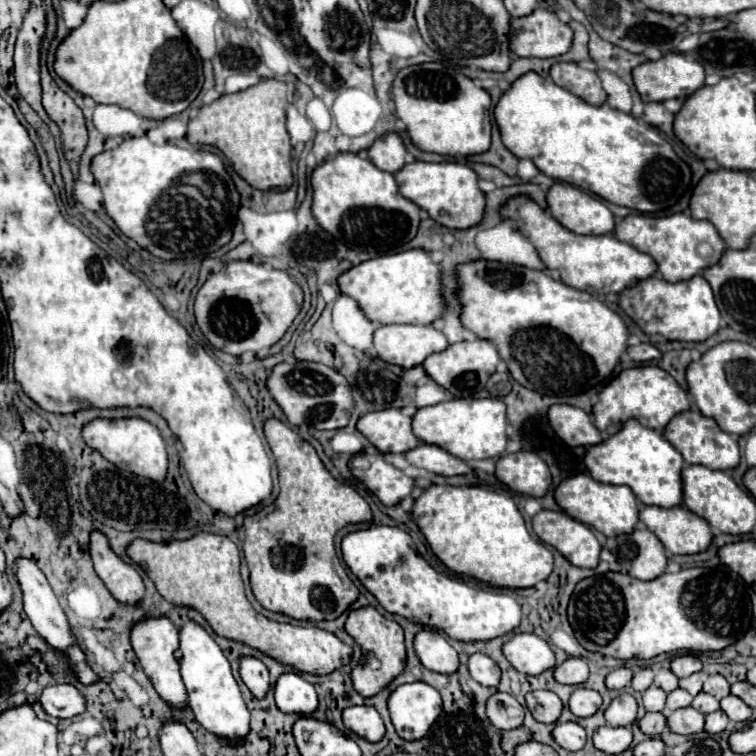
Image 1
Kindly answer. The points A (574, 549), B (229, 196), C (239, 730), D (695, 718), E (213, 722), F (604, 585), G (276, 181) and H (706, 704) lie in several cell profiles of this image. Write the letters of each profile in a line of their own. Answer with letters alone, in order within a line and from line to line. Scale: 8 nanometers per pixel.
A
B
C E
D
F
G
H

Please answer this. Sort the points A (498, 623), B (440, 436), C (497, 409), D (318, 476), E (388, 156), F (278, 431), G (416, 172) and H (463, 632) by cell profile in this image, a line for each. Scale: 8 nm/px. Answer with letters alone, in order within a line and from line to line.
A H
B C
D F
E
G

